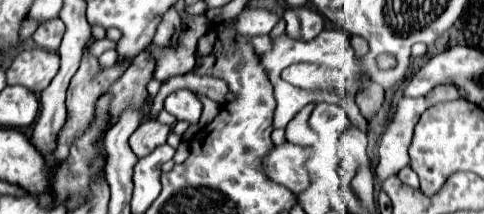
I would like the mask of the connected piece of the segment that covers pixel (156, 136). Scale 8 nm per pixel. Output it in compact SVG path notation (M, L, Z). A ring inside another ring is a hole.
M150 119L150 121L142 121L142 125L132 133L130 137L130 145L132 145L132 151L138 155L138 157L146 157L148 153L152 153L156 147L164 145L166 139L168 139L168 133L170 133L170 127L156 121L156 119Z

